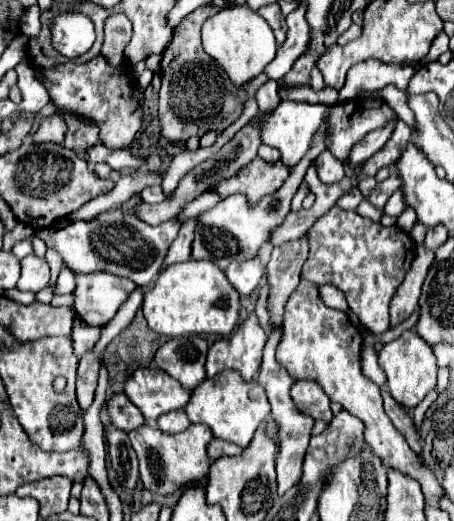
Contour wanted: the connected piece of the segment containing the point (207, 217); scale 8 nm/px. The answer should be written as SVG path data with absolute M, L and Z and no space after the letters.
M323 122L323 126L319 126L319 134L315 134L315 138L311 140L311 150L301 158L301 162L297 166L291 168L289 178L285 180L285 184L271 196L263 198L255 208L247 206L247 200L241 194L233 194L223 198L221 202L217 202L211 210L199 214L197 218L197 228L195 228L195 240L193 240L193 250L191 250L191 258L193 260L211 260L215 262L221 270L225 270L231 262L245 262L251 260L257 250L269 240L269 234L273 228L277 228L285 216L291 210L291 200L309 168L309 164L327 148L327 124Z

